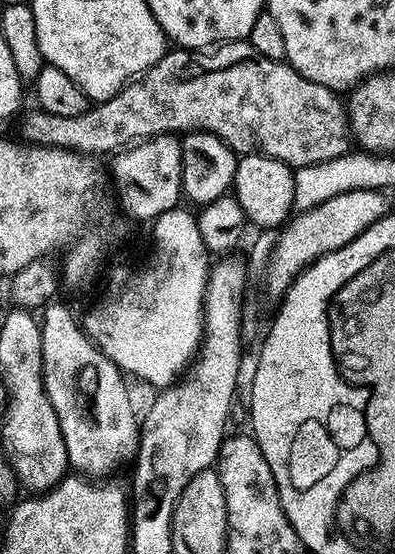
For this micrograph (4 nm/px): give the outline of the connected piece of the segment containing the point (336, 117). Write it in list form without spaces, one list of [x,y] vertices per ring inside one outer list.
[[[230,41],[212,49],[166,50],[163,58],[144,75],[126,83],[118,95],[102,99],[88,111],[79,113],[79,117],[55,117],[33,109],[25,119],[25,133],[30,144],[59,147],[85,157],[108,156],[157,135],[177,137],[192,131],[206,131],[219,137],[238,156],[269,155],[294,169],[331,161],[351,151],[351,122],[342,96],[330,87],[303,77],[288,62],[263,57],[263,53],[248,41]]]

